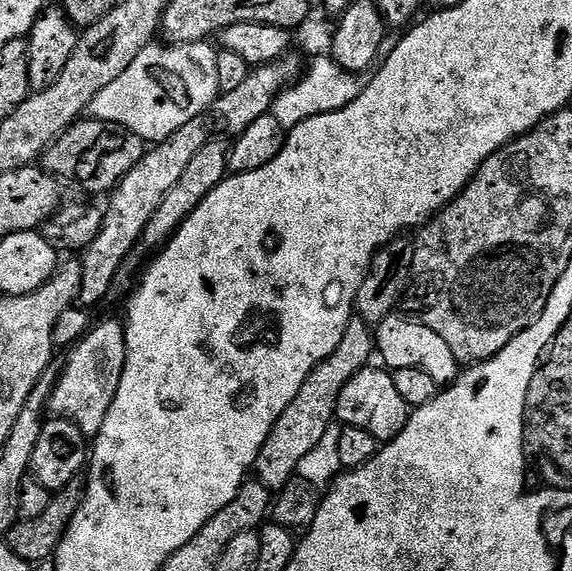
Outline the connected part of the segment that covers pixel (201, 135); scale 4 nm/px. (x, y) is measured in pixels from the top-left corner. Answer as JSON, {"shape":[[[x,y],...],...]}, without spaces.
{"shape":[[[195,117],[190,123],[185,123],[183,127],[178,127],[174,135],[165,141],[157,141],[130,167],[120,184],[112,190],[108,209],[103,210],[104,222],[88,248],[83,250],[79,258],[82,267],[82,283],[80,284],[79,304],[84,307],[88,305],[100,305],[108,297],[108,292],[113,292],[116,276],[120,269],[129,260],[128,256],[140,243],[140,237],[146,231],[146,223],[150,223],[150,215],[162,207],[162,199],[170,195],[170,190],[174,183],[186,171],[186,167],[194,160],[194,155],[210,139],[208,133],[207,120],[204,117]]]}

